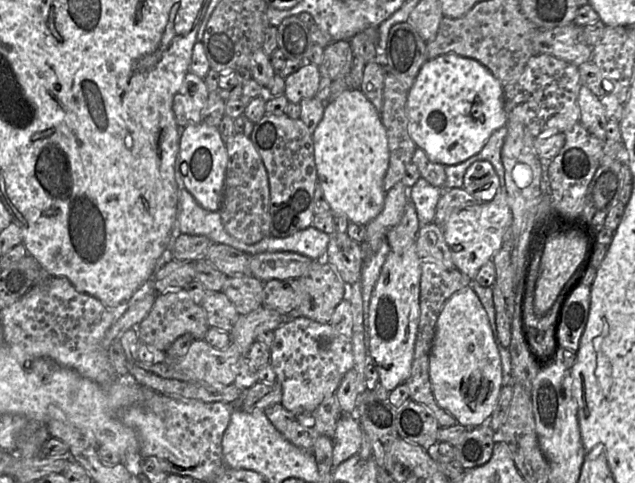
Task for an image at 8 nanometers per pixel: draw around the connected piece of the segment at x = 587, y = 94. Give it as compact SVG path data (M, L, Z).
M582 84L578 104L580 107L580 123L597 138L606 140L607 115L600 98Z

